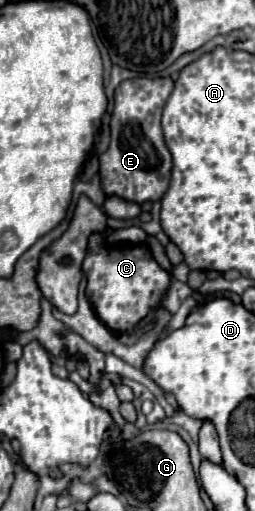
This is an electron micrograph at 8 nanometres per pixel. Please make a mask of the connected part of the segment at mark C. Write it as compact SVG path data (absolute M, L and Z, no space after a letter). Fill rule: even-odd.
M93 234L83 270L87 272L87 298L99 316L115 332L133 332L135 326L165 298L171 276L155 262L147 246L103 246L103 236Z

